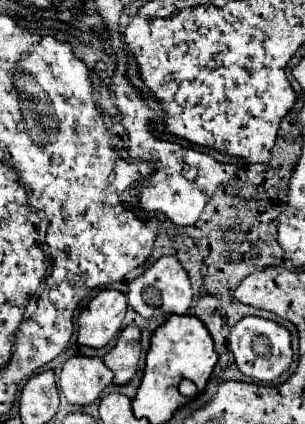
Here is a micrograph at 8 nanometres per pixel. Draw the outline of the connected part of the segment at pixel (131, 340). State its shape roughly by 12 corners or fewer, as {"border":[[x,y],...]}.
{"border":[[125,326],[105,366],[115,372],[113,384],[135,376],[141,354],[139,328]]}

